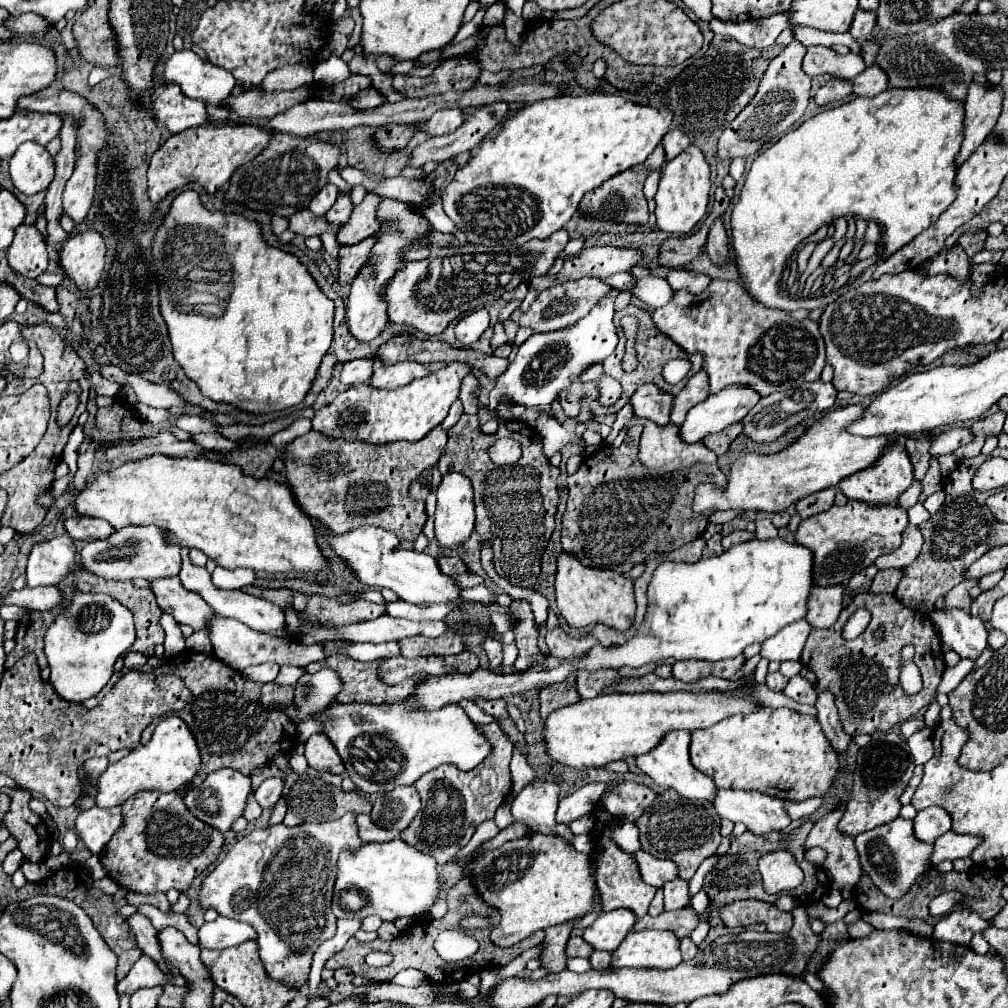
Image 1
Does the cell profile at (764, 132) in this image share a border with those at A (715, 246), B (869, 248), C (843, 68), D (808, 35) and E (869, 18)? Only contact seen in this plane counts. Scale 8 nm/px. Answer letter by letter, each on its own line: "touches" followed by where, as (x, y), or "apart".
A: apart
B: touches (772, 142)
C: touches (802, 66)
D: touches (801, 43)
E: apart

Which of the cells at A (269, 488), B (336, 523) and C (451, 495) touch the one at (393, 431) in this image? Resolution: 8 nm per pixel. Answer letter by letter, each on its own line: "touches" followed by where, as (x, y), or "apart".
A: apart
B: touches (372, 444)
C: apart

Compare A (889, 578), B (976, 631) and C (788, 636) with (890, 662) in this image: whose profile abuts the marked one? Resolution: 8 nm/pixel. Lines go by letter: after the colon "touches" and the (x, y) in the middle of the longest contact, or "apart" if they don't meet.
A: touches (879, 593)
B: touches (935, 629)
C: touches (805, 643)

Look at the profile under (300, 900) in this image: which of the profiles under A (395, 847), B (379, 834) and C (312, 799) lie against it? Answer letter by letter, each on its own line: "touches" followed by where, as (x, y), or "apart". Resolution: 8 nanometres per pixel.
A: touches (336, 876)
B: touches (357, 828)
C: touches (317, 821)

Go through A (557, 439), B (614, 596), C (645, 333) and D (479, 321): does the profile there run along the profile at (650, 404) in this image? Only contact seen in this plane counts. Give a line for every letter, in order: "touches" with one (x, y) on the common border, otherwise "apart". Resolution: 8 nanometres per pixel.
A: apart
B: apart
C: touches (653, 384)
D: apart

